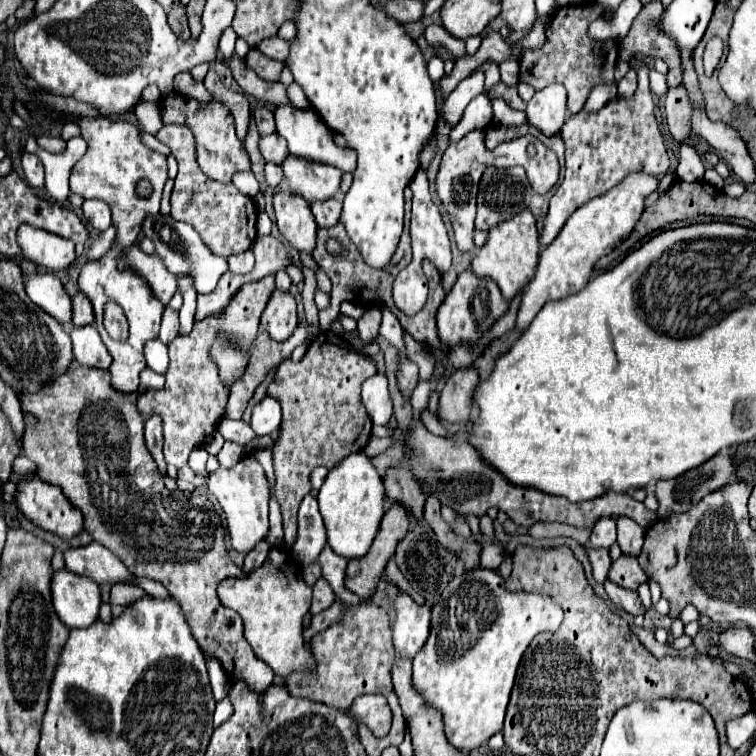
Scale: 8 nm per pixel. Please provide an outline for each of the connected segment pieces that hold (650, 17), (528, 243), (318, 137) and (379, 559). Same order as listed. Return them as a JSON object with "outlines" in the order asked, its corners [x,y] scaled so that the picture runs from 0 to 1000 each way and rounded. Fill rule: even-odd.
{"outlines":[[[[874,1],[861,4],[861,15],[848,12],[843,25],[837,28],[837,36],[832,46],[821,54],[821,70],[819,78],[832,81],[835,73],[853,73],[853,75],[874,75],[885,86],[882,110],[885,115],[893,115],[903,104],[903,89],[901,89],[901,70],[893,62],[893,57],[877,46],[861,28],[869,28],[877,15]]],[[[689,279],[679,290],[665,292],[647,306],[644,321],[634,329],[634,335],[623,345],[623,358],[631,366],[652,369],[660,377],[665,396],[679,396],[705,369],[710,343],[713,343],[713,311],[708,300],[708,287],[700,279]]],[[[374,139],[374,142],[364,144],[364,163],[366,163],[366,179],[372,179],[382,189],[385,205],[422,213],[422,216],[433,216],[433,218],[440,216],[451,226],[470,226],[470,218],[472,218],[470,197],[448,194],[438,184],[438,173],[433,171],[433,165],[414,147],[396,147],[396,144],[388,144],[382,139]]],[[[517,665],[512,679],[507,681],[504,697],[485,729],[483,737],[462,742],[459,750],[459,776],[472,787],[491,790],[504,758],[509,755],[512,742],[522,734],[522,724],[538,708],[544,692],[541,673],[533,676],[528,665]]]]}

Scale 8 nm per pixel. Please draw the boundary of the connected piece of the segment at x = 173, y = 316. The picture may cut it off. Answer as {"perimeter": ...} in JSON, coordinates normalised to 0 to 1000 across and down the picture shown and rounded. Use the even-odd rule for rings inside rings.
{"perimeter":[[[218,409],[216,414],[216,425],[213,425],[213,438],[210,438],[210,448],[224,456],[226,448],[231,448],[231,440],[237,440],[237,422],[234,414],[226,409]]]}

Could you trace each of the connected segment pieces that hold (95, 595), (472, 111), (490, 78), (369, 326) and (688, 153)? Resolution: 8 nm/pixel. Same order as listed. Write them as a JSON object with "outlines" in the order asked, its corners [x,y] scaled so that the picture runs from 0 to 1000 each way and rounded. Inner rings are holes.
{"outlines":[[[[86,750],[67,761],[67,790],[78,819],[94,829],[118,829],[134,800],[131,774],[110,761],[99,761]]],[[[636,123],[634,128],[628,128],[620,139],[618,139],[618,149],[612,152],[607,168],[599,168],[591,187],[599,189],[599,187],[607,187],[615,173],[623,173],[628,168],[644,168],[649,163],[649,155],[652,155],[652,144],[649,144],[649,136],[647,136],[647,128],[642,123]]],[[[639,83],[639,94],[642,94],[642,123],[647,123],[657,110],[663,110],[660,102],[660,86],[657,83]]],[[[493,406],[485,414],[480,414],[480,419],[472,425],[472,435],[475,435],[475,448],[480,454],[488,454],[499,446],[501,440],[501,430],[504,430],[504,417],[501,411]]],[[[914,189],[898,192],[898,218],[896,218],[896,234],[903,239],[925,239],[930,237],[933,218],[927,208],[922,205],[919,194]]]]}

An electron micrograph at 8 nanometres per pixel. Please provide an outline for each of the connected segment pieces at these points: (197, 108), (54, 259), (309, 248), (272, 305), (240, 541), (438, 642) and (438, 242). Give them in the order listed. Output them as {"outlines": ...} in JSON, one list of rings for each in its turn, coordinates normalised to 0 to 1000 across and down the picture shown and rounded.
{"outlines":[[[[226,123],[221,131],[213,134],[213,147],[216,147],[216,163],[247,163],[253,168],[261,187],[261,213],[276,234],[292,242],[303,242],[311,229],[332,226],[332,210],[324,197],[324,189],[313,181],[306,147],[295,142],[295,136],[276,134],[269,139],[261,131]]],[[[36,295],[22,303],[22,321],[33,343],[67,358],[83,358],[99,345],[99,321]]],[[[374,247],[364,255],[361,274],[372,311],[396,335],[411,337],[419,319],[419,295],[409,269],[398,258],[390,258]]],[[[364,382],[345,417],[345,433],[364,451],[380,451],[393,435],[393,403],[380,385]]],[[[324,602],[311,618],[290,618],[284,626],[276,626],[274,634],[276,652],[282,652],[298,679],[300,705],[308,729],[327,734],[340,718],[353,713],[356,705],[356,634],[337,607],[337,602]]],[[[628,750],[628,753],[620,753],[615,755],[612,761],[602,761],[589,782],[583,784],[581,795],[573,800],[570,806],[570,835],[567,835],[567,845],[565,851],[560,853],[560,858],[549,866],[546,872],[546,909],[554,914],[554,919],[562,922],[562,927],[567,933],[573,933],[578,940],[583,940],[586,946],[586,956],[589,956],[589,970],[591,970],[591,978],[599,988],[604,991],[631,991],[636,983],[642,983],[649,972],[655,972],[657,967],[665,964],[665,948],[668,948],[668,938],[671,938],[671,930],[673,930],[673,917],[679,911],[679,901],[681,901],[681,890],[684,890],[684,882],[687,882],[687,874],[694,864],[694,858],[700,856],[700,851],[705,848],[708,840],[713,837],[721,837],[721,835],[737,835],[739,827],[745,821],[745,808],[742,803],[729,792],[729,790],[721,790],[721,787],[708,787],[708,784],[694,784],[694,782],[684,782],[684,784],[676,784],[668,779],[668,766],[663,763],[660,755],[652,755],[652,753],[642,753],[642,750]]],[[[554,224],[552,231],[544,239],[544,253],[546,253],[546,287],[544,287],[544,324],[546,324],[546,345],[557,348],[560,343],[567,343],[578,358],[586,364],[597,356],[597,321],[591,313],[591,303],[586,298],[583,282],[575,274],[570,255],[567,255],[567,242],[562,234],[562,226]]]]}

